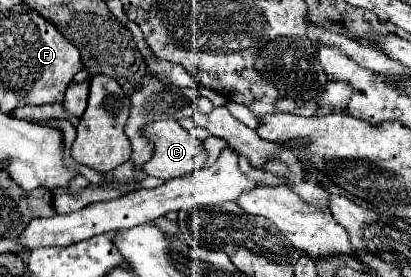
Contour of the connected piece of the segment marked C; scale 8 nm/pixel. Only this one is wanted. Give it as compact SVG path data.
M158 120L150 122L144 128L144 136L156 144L156 152L150 162L144 164L144 172L148 176L156 176L160 180L172 180L176 176L184 176L188 172L196 172L202 168L202 162L206 162L208 154L200 140L196 140L190 132L186 132L176 120Z

